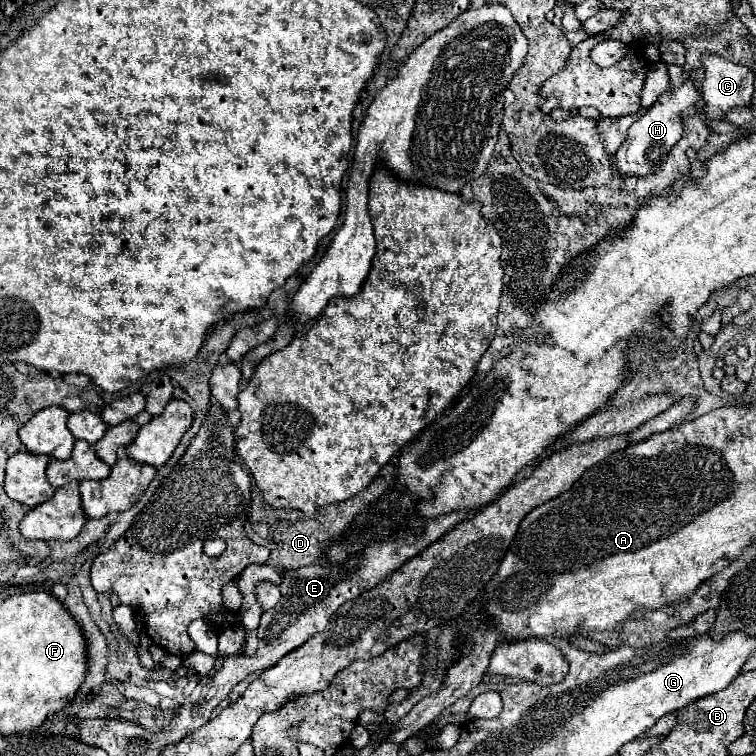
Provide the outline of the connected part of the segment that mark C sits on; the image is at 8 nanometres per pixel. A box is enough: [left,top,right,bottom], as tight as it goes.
[700,52,754,120]

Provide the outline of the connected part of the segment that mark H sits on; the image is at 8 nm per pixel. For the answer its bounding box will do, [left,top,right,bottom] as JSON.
[614,70,700,176]

